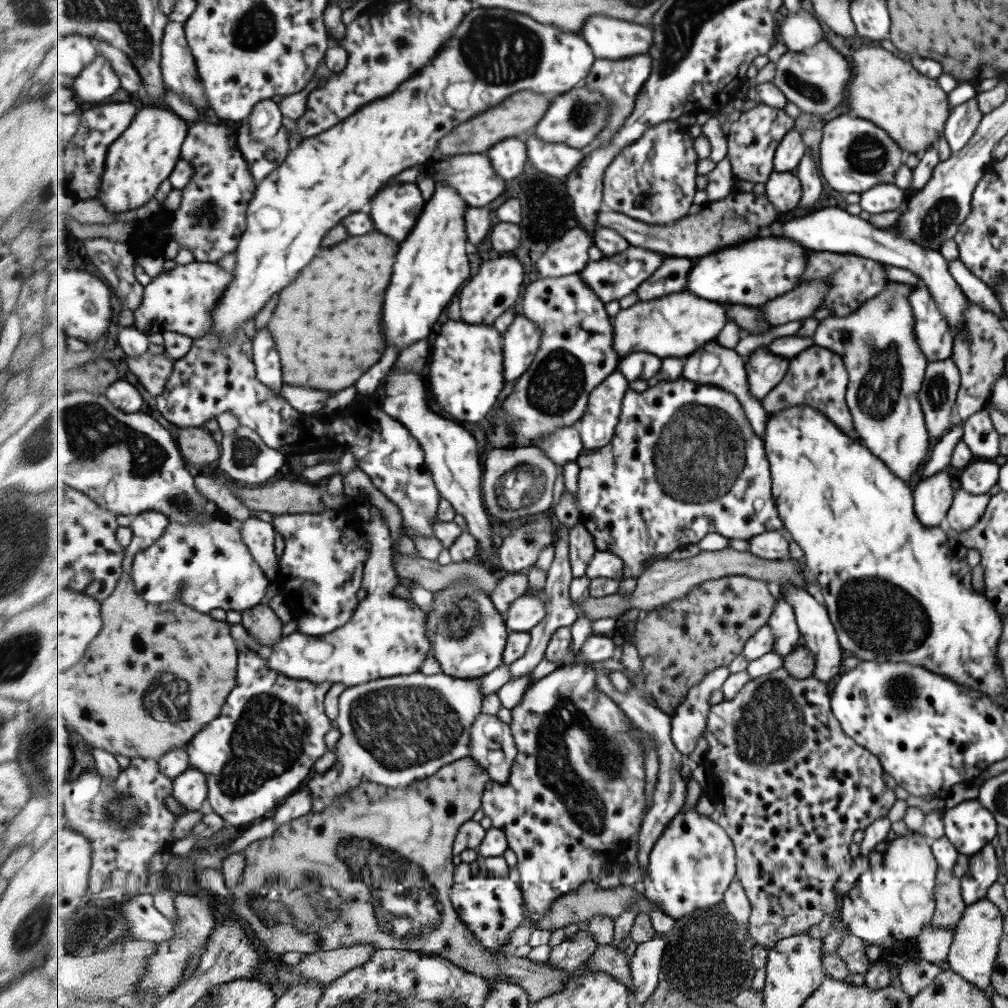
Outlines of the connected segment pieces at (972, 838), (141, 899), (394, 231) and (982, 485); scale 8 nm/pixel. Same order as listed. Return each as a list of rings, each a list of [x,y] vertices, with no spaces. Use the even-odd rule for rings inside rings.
[[[976,798],[944,808],[941,813],[944,834],[958,854],[977,852],[997,834],[993,815]]]
[[[139,893],[123,901],[122,915],[129,923],[131,939],[161,942],[175,936],[174,925],[169,918],[160,915],[153,895]]]
[[[416,181],[415,184],[401,182],[387,186],[379,192],[379,196],[375,196],[375,204],[371,204],[371,218],[375,226],[399,242],[411,235],[411,230],[418,224],[417,220],[427,206],[417,184]]]
[[[972,460],[963,467],[958,478],[959,487],[973,495],[985,494],[996,484],[1000,460]]]

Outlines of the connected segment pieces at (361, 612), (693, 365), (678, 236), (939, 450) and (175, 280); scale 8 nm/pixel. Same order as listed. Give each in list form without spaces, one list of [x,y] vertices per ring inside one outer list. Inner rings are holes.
[[[360,500],[356,512],[366,524],[372,550],[364,568],[362,582],[366,597],[359,601],[353,618],[345,626],[323,636],[311,636],[297,631],[285,635],[279,643],[261,645],[241,622],[231,625],[236,642],[245,642],[249,645],[249,650],[259,652],[259,656],[267,660],[267,666],[283,676],[309,680],[315,684],[331,682],[335,685],[343,682],[346,688],[351,688],[379,678],[415,674],[420,672],[423,662],[429,656],[435,656],[433,643],[427,639],[426,634],[427,612],[412,598],[405,599],[393,594],[393,588],[402,584],[402,577],[394,569],[394,543],[382,510],[367,500]]]
[[[715,340],[703,345],[698,351],[695,351],[692,355],[684,359],[683,376],[698,383],[717,385],[719,388],[727,389],[729,392],[735,393],[750,417],[750,423],[754,428],[754,432],[757,432],[764,440],[769,419],[768,412],[762,405],[762,400],[759,400],[750,393],[748,372],[743,358],[734,349],[725,348]]]
[[[733,190],[725,200],[708,201],[696,215],[679,219],[675,224],[651,225],[640,222],[626,214],[604,208],[598,214],[597,227],[613,228],[619,232],[632,246],[643,247],[653,252],[669,254],[671,257],[697,259],[719,252],[724,248],[737,247],[741,241],[755,240],[759,229],[775,223],[779,219],[779,211],[770,202],[769,197],[759,196],[754,192]]]
[[[962,422],[956,424],[953,429],[950,429],[945,434],[942,434],[940,436],[941,438],[939,438],[935,446],[933,446],[929,459],[919,468],[919,476],[921,476],[921,478],[931,476],[950,464],[953,448],[955,444],[959,442],[959,438],[962,438],[961,436]]]
[[[194,260],[185,265],[176,265],[175,268],[153,278],[149,286],[145,286],[143,303],[135,311],[134,325],[149,336],[171,331],[201,339],[212,332],[213,313],[232,282],[233,272],[223,270],[217,263]]]

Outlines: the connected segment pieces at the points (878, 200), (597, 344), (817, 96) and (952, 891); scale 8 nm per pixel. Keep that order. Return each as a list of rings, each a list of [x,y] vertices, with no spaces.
[[[879,183],[869,188],[867,192],[861,193],[859,206],[861,206],[861,211],[870,215],[895,211],[903,202],[903,192],[893,183]]]
[[[581,273],[565,278],[541,278],[527,286],[523,294],[521,315],[529,317],[543,331],[542,346],[529,370],[516,381],[512,392],[505,399],[504,409],[510,414],[514,447],[535,447],[537,442],[564,426],[576,425],[584,417],[590,394],[617,371],[621,361],[614,349],[613,317],[606,310],[606,303],[597,296]]]
[[[819,39],[814,47],[802,51],[789,51],[776,62],[777,74],[772,80],[785,94],[807,114],[827,114],[843,100],[845,84],[851,80],[849,62],[829,42]]]
[[[937,868],[934,878],[934,911],[930,921],[931,928],[953,930],[961,919],[966,904],[960,895],[959,879],[953,877],[951,869]]]

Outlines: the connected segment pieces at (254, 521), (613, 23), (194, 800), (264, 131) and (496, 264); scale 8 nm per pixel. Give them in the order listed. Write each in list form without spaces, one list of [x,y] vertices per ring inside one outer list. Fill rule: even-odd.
[[[251,516],[248,519],[243,518],[242,539],[249,547],[251,554],[257,561],[257,564],[272,579],[278,579],[280,572],[280,559],[277,560],[277,548],[275,548],[275,530],[274,524],[265,522],[258,517]]]
[[[595,16],[595,20],[583,28],[583,38],[592,46],[597,58],[621,60],[649,53],[654,45],[654,30],[652,26]]]
[[[187,769],[175,779],[175,798],[189,812],[201,810],[203,802],[208,800],[209,783],[207,777],[200,770]]]
[[[271,99],[261,100],[254,106],[254,111],[248,116],[250,131],[253,138],[258,141],[273,138],[282,127],[283,118],[280,103]]]
[[[497,258],[485,262],[478,270],[479,274],[472,277],[460,289],[461,318],[469,324],[492,325],[501,314],[513,309],[517,298],[521,296],[521,288],[525,282],[525,268],[517,258]]]

